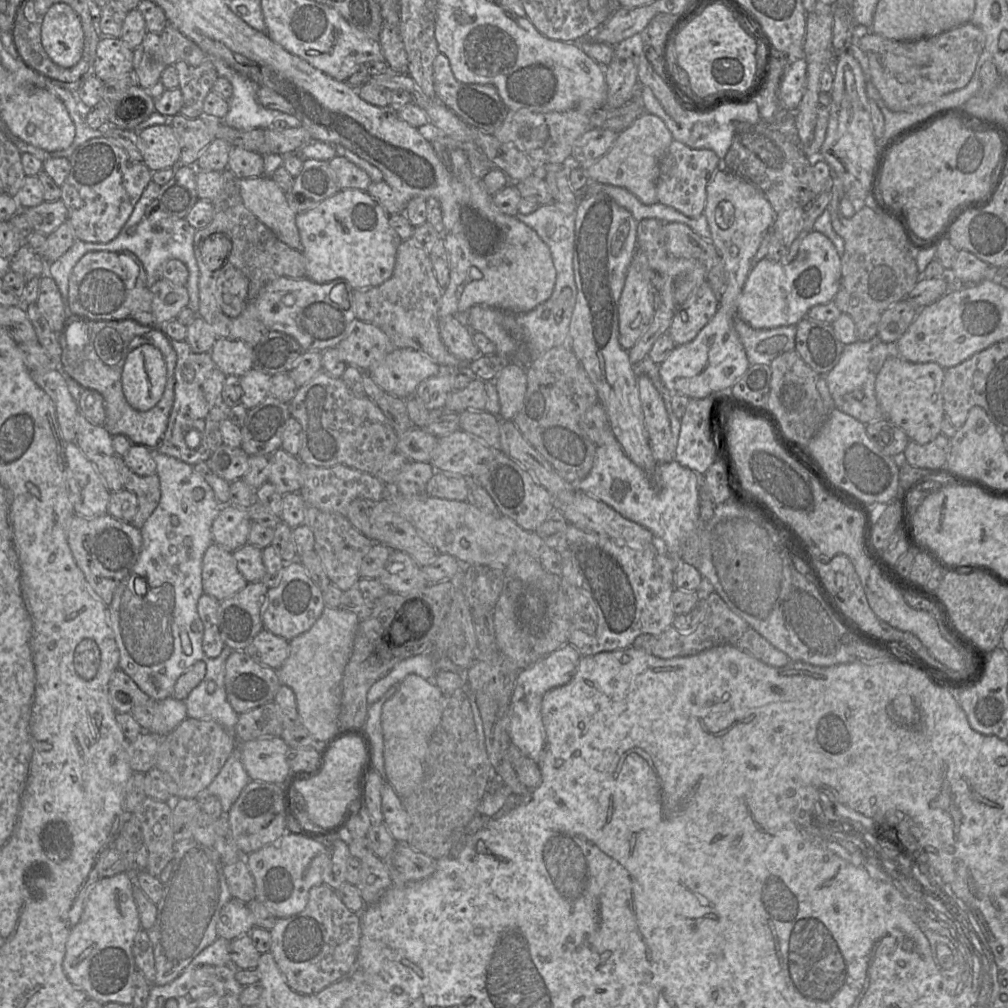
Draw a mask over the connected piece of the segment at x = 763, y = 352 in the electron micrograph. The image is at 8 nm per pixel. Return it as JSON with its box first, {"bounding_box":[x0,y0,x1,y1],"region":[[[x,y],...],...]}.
{"bounding_box":[735,318,796,366],"region":[[[736,318],[735,329],[750,365],[769,366],[776,357],[794,351],[796,325],[754,329]]]}

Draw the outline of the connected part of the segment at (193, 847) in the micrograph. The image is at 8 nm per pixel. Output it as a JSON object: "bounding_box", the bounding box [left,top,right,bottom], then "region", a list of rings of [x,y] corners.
{"bounding_box":[147,838,232,985],"region":[[[194,838],[175,842],[172,860],[158,875],[164,885],[164,893],[156,904],[156,921],[147,930],[154,951],[154,985],[165,985],[175,980],[202,950],[218,938],[216,924],[220,911],[232,898],[223,868],[224,864],[215,847],[203,845]]]}

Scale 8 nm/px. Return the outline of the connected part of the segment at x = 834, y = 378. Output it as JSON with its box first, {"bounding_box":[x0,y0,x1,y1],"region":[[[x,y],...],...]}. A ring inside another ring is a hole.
{"bounding_box":[820,337,895,425],"region":[[[877,337],[845,345],[836,366],[824,376],[820,376],[824,378],[831,393],[833,408],[865,425],[881,420],[883,413],[875,395],[875,379],[884,362],[895,354],[895,345],[887,345]]]}

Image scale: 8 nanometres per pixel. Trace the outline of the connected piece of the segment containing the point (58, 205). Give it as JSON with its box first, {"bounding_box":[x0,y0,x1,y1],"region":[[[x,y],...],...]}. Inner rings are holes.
{"bounding_box":[24,200,68,235],"region":[[[61,200],[53,202],[42,202],[41,204],[27,208],[24,211],[24,214],[32,226],[33,230],[40,232],[41,234],[48,235],[56,230],[62,223],[67,221],[68,212],[65,204]]]}

